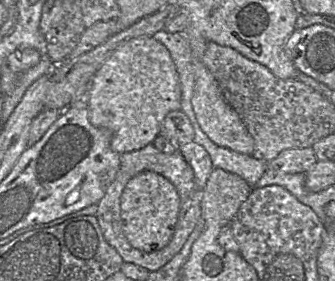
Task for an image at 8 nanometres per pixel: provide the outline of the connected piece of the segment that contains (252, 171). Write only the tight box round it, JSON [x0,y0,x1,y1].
[192,123,268,187]

